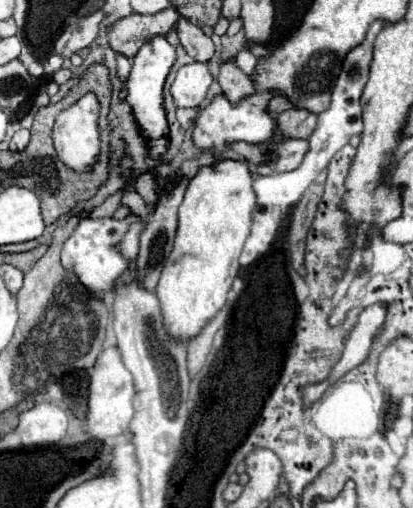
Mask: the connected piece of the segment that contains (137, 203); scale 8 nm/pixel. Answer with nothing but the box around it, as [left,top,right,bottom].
[121,192,147,218]

